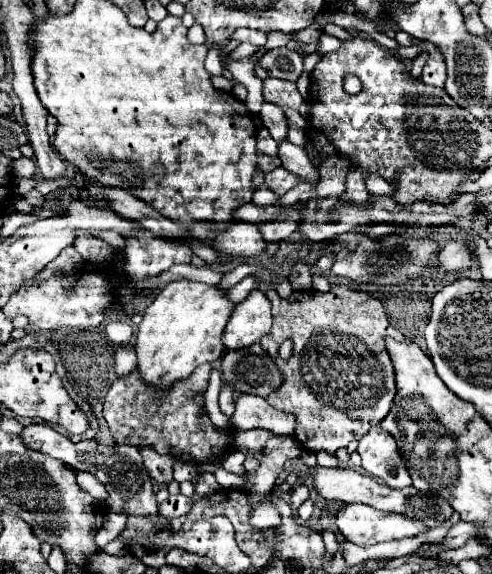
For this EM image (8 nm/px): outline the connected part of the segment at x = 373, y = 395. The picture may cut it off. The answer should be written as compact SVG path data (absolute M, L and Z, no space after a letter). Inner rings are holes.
M336 287L328 293L294 291L288 299L282 299L270 289L266 295L272 301L274 327L260 339L260 345L270 353L284 379L266 401L296 417L294 439L304 449L336 453L388 415L396 381L384 337L404 341L406 337L388 323L382 303L364 291L350 287ZM286 339L294 341L294 349L290 361L282 363L278 347Z

